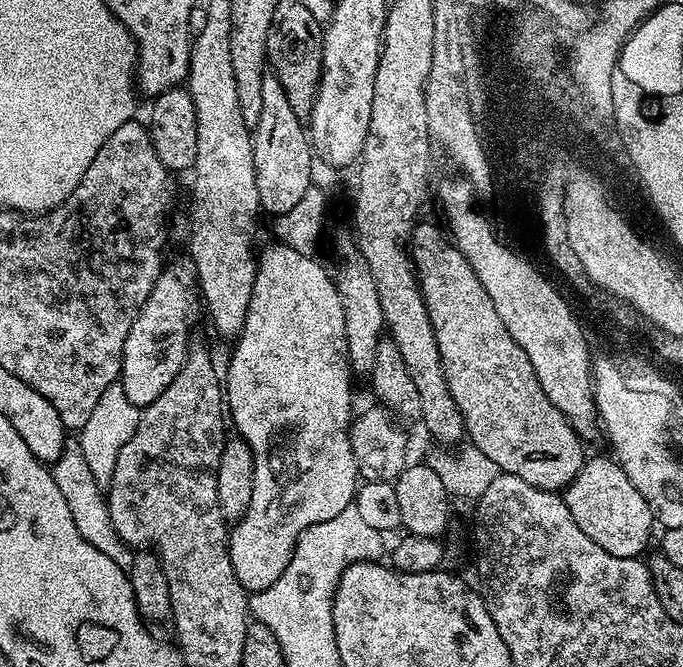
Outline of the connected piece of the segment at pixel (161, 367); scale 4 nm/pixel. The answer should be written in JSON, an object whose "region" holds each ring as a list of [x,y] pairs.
{"region":[[[165,271],[156,279],[154,290],[150,290],[150,298],[146,298],[138,318],[134,318],[134,326],[130,326],[130,334],[126,334],[118,383],[124,387],[128,401],[141,410],[154,402],[154,398],[158,398],[170,382],[174,382],[188,356],[188,331],[196,316],[196,304],[198,308],[197,289],[189,284],[182,277]]]}

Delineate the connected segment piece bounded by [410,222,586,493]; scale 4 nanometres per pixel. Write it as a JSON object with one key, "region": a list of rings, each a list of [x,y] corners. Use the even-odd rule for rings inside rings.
{"region":[[[417,223],[412,231],[412,264],[416,268],[416,280],[434,326],[444,377],[464,419],[467,439],[471,447],[482,450],[482,454],[486,454],[486,458],[490,458],[501,473],[514,474],[538,490],[559,493],[568,487],[578,470],[582,470],[586,459],[585,441],[572,429],[572,423],[564,417],[562,410],[550,402],[546,390],[542,390],[542,382],[538,382],[534,366],[530,366],[526,350],[522,350],[514,338],[510,338],[510,330],[506,330],[502,318],[498,318],[498,310],[494,310],[494,302],[490,302],[490,294],[486,294],[486,286],[478,282],[470,262],[466,262],[441,225],[440,229],[436,224],[424,223]]]}

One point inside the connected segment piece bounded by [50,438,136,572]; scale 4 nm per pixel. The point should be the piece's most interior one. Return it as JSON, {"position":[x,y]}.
{"position":[87,500]}

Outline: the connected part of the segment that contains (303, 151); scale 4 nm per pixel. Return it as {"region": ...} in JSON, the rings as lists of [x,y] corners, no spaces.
{"region":[[[266,74],[262,78],[262,115],[258,118],[258,126],[252,132],[252,149],[254,150],[254,174],[258,178],[258,198],[260,199],[261,209],[265,213],[272,212],[273,217],[286,214],[286,210],[290,210],[302,198],[302,194],[306,194],[308,188],[313,187],[312,180],[312,160],[314,161],[314,149],[310,143],[309,133],[306,131],[305,121],[298,118],[298,114],[294,114],[294,110],[290,107],[290,101],[286,98],[286,90],[282,88],[282,82],[274,74]]]}

